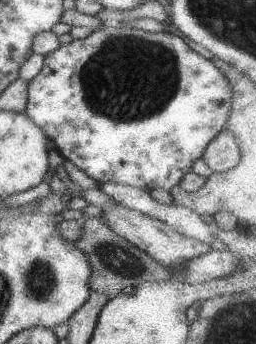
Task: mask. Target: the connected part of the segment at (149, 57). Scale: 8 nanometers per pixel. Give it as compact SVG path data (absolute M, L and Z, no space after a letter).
M124 25L119 28L110 28L104 27L104 29L98 29L98 31L93 31L90 35L85 38L74 38L71 42L63 45L59 45L54 51L49 51L43 57L43 64L41 66L40 71L27 83L27 91L26 91L26 106L24 109L24 114L37 125L43 132L47 139L52 140L55 145L55 149L59 152L62 157L64 157L69 162L72 162L74 166L76 166L82 173L90 176L92 179L95 179L99 184L103 184L106 182L110 182L113 184L124 184L127 186L134 186L147 192L154 191L155 189L163 189L169 190L172 186L175 186L181 180L181 177L191 169L192 162L195 159L198 159L203 154L204 148L214 139L219 133L220 130L224 129L229 111L231 110L231 87L228 78L208 59L204 58L195 52L186 42L185 39L182 38L177 33L170 34L169 32L162 33L154 33L148 31L142 31L137 29L127 28Z

